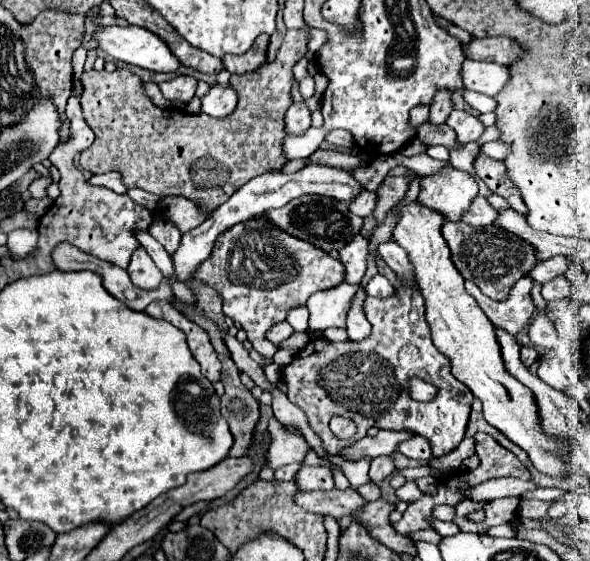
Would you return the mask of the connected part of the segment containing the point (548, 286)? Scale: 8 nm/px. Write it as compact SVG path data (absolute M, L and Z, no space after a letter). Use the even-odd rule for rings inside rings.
M558 275L552 281L548 281L548 283L542 285L542 297L546 301L556 301L556 299L568 297L570 295L570 289L572 289L572 285L566 279L566 275Z

